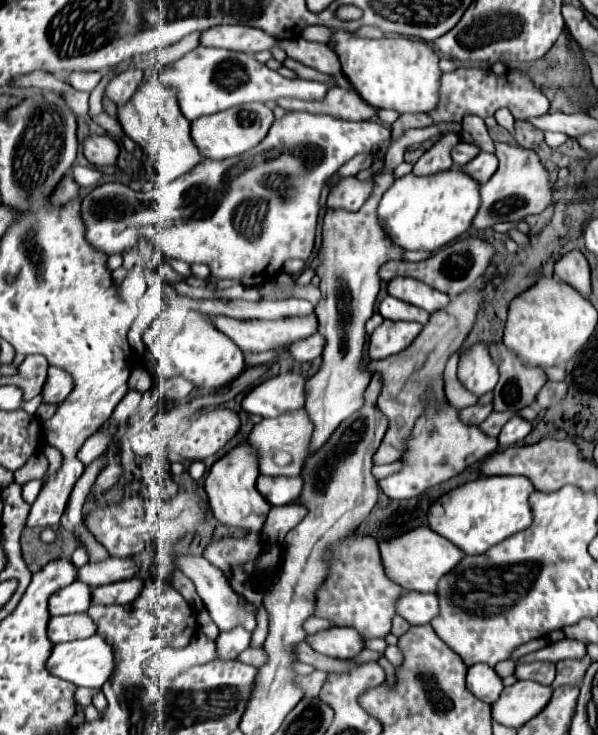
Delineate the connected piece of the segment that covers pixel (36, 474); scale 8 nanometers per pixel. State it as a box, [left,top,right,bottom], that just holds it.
[15,452,49,484]

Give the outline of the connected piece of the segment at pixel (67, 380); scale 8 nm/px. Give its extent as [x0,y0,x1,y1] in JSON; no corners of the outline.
[43,368,73,404]

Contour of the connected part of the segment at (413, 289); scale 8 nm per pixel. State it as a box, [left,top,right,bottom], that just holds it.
[387,278,449,312]

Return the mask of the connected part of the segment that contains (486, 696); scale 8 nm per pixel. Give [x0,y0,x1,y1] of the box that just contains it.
[465,664,503,704]

